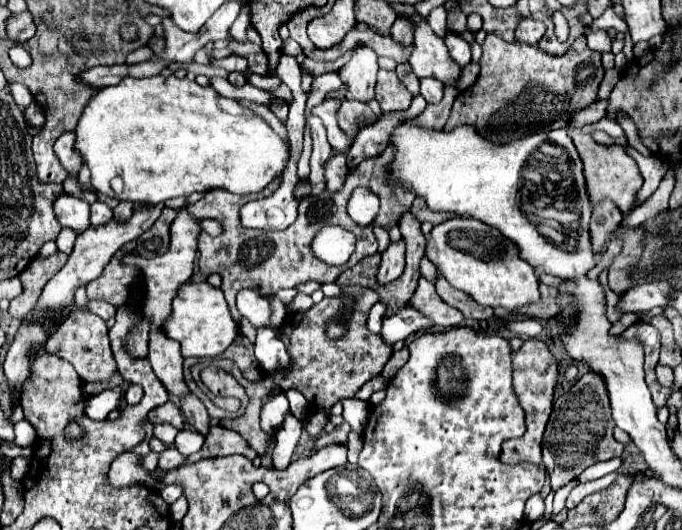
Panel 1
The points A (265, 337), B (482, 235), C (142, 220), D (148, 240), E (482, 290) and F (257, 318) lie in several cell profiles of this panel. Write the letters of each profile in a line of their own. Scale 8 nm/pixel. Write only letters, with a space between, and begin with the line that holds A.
A
B E
C
D
F

